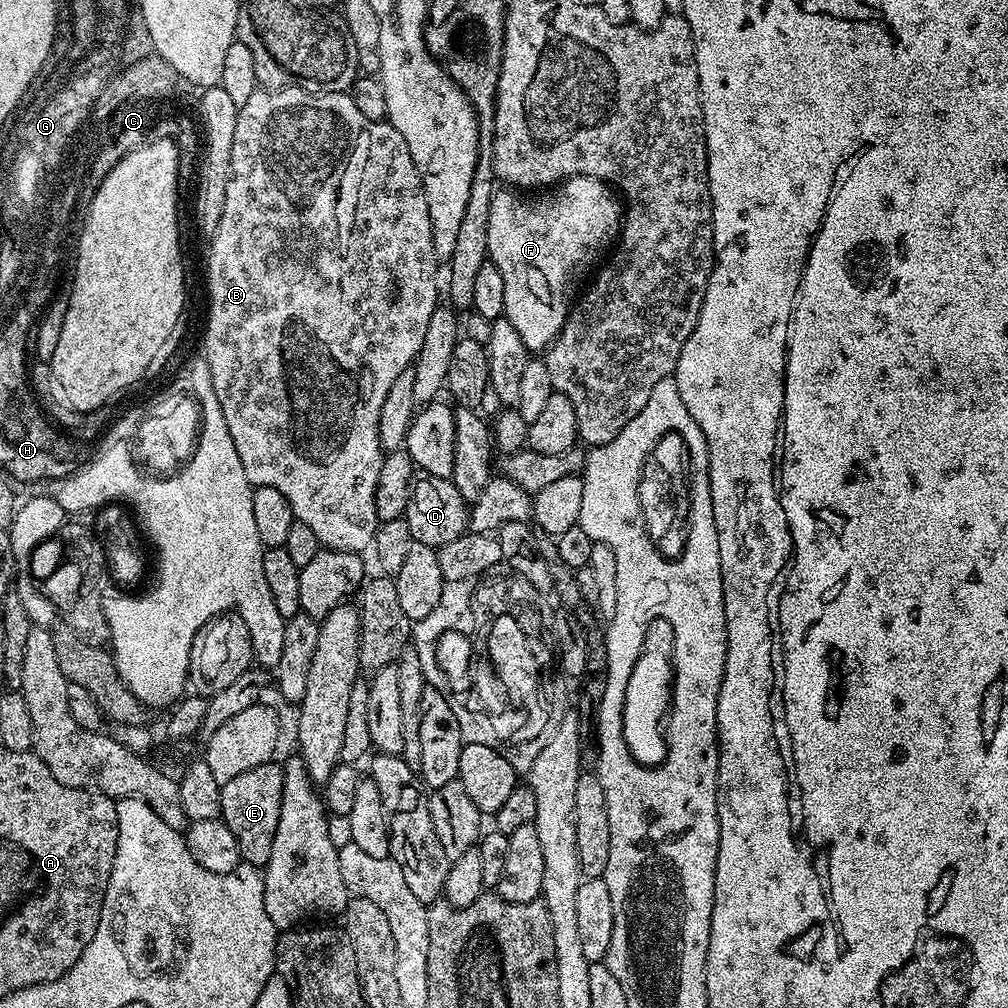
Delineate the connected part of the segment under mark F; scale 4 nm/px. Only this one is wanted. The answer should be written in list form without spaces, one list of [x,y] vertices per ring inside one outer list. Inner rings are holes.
[[[569,176],[559,184],[535,194],[525,194],[520,190],[500,190],[492,197],[488,258],[502,273],[506,289],[504,316],[512,323],[514,330],[518,330],[529,353],[543,353],[555,340],[568,321],[574,294],[581,291],[582,285],[593,275],[597,265],[605,259],[610,245],[620,235],[621,223],[622,204],[617,193],[604,181],[593,176]]]

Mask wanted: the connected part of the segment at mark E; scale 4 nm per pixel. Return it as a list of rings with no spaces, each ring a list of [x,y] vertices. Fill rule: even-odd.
[[[269,762],[254,766],[254,770],[246,770],[238,774],[238,778],[230,778],[230,782],[220,785],[220,819],[230,826],[230,834],[238,838],[240,858],[245,865],[267,864],[270,850],[274,850],[274,834],[278,830],[278,814],[282,810],[283,777],[283,767],[279,763]]]

